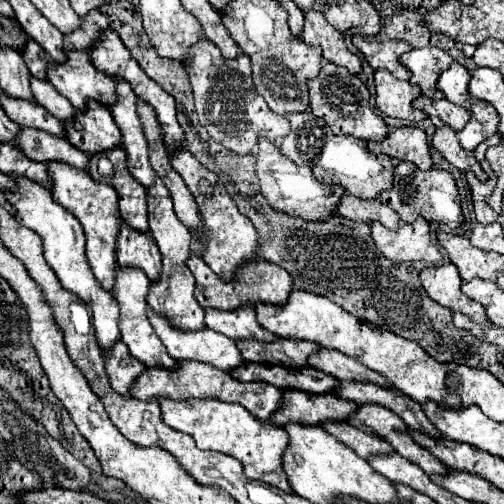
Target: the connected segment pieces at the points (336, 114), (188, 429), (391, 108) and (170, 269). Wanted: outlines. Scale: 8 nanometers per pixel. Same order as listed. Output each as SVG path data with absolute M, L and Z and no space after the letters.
M328 60L322 62L322 70L318 78L308 82L310 88L310 110L314 116L326 120L334 134L350 134L360 140L380 142L388 134L388 126L384 120L370 110L370 94L358 76L352 76L346 68L340 68Z
M160 398L162 422L174 430L180 430L194 438L196 446L202 450L214 450L234 456L242 462L244 472L250 480L260 480L276 486L284 492L292 492L286 472L282 468L282 454L288 446L288 434L282 428L264 424L246 412L240 404L218 402L214 398L192 398L192 400L168 400Z
M376 70L376 108L390 118L420 120L420 112L412 108L412 100L420 96L420 88L394 78L388 70Z
M156 178L156 184L146 190L148 198L148 220L150 220L150 234L154 236L160 254L162 254L162 272L156 280L156 284L150 286L150 292L146 296L148 306L152 306L160 316L168 318L172 326L180 330L200 330L204 328L204 310L194 298L194 276L186 266L186 260L190 256L190 230L180 224L172 210L172 198L168 188L160 178Z

